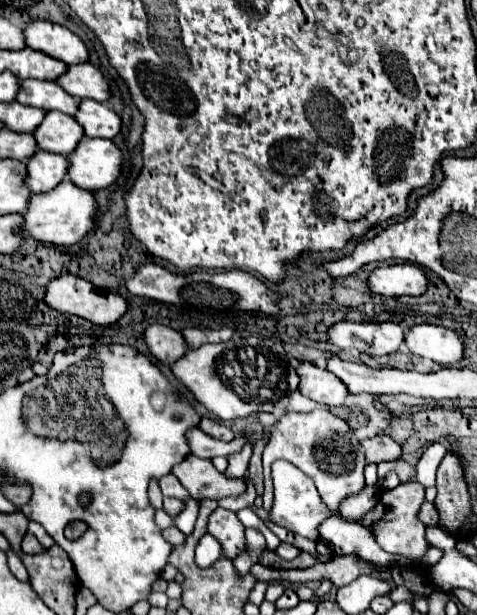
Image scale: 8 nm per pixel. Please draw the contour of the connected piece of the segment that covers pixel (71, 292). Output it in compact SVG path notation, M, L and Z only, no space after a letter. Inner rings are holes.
M63 274L59 278L53 278L49 284L47 284L47 292L43 296L43 302L57 310L57 312L63 312L63 314L75 314L75 316L81 316L93 324L99 324L99 326L109 326L109 324L115 324L127 310L127 302L117 296L117 294L99 294L95 292L95 286L79 276L73 276L73 274Z

